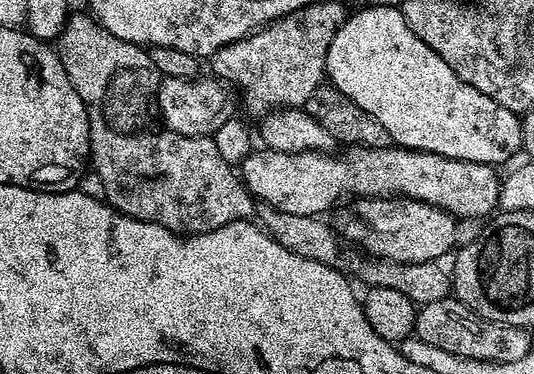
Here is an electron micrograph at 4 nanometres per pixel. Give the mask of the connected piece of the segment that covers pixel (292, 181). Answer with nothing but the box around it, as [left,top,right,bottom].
[241,147,500,219]

